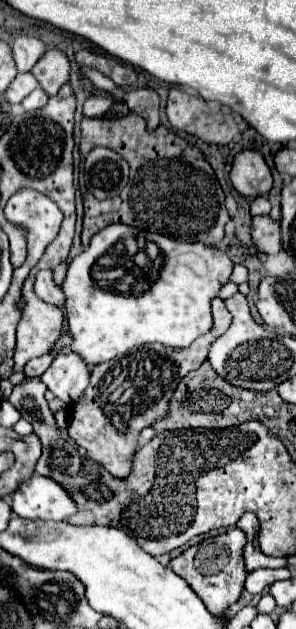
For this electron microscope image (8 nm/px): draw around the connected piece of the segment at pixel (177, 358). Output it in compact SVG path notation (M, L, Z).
M213 299L213 319L213 331L209 335L203 335L201 339L195 339L195 343L187 349L173 349L163 347L161 343L149 343L91 369L89 387L85 389L81 403L73 403L69 407L69 437L77 445L87 449L87 457L91 461L103 465L113 477L123 479L129 475L139 431L165 415L167 403L181 377L185 377L189 371L197 369L205 361L211 341L223 335L229 327L231 313L227 311L223 299Z

